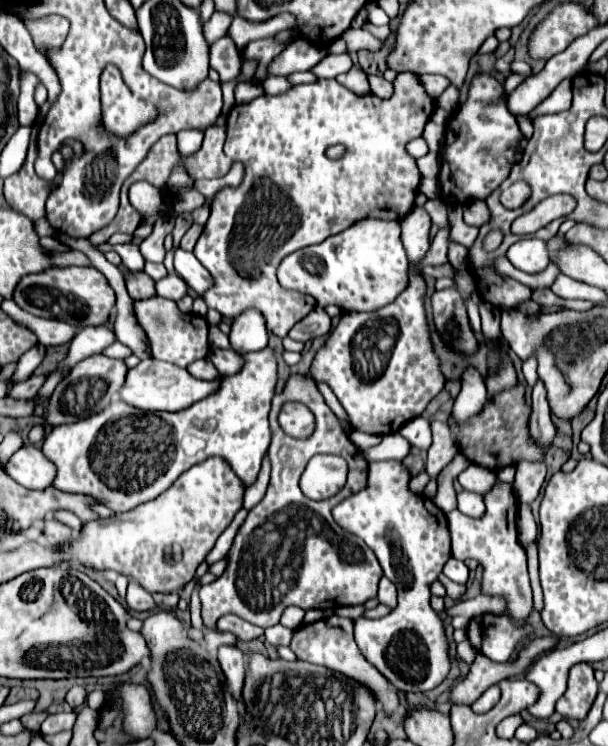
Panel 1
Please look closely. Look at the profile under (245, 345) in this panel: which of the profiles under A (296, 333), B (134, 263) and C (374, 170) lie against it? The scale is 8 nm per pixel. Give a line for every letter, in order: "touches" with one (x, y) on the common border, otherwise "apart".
A: apart
B: apart
C: touches (259, 313)

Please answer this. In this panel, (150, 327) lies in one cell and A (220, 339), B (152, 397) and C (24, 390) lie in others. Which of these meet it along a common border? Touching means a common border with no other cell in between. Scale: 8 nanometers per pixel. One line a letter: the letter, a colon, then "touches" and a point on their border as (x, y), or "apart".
A: touches (208, 337)
B: touches (168, 362)
C: apart

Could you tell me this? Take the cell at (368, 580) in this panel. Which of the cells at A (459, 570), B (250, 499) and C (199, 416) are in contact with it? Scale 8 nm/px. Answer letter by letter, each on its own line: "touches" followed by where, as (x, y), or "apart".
A: apart
B: touches (268, 484)
C: touches (268, 424)

